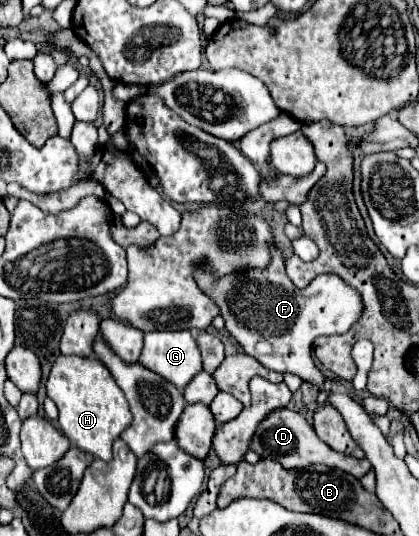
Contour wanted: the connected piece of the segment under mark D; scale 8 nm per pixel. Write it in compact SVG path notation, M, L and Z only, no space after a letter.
M287 408L271 412L259 424L259 428L255 432L255 438L251 442L251 450L255 450L261 458L277 460L285 468L305 468L309 464L321 464L321 466L329 466L329 468L341 468L343 472L353 474L355 478L361 478L371 468L367 458L359 460L359 458L351 458L351 456L345 456L345 454L339 454L339 452L331 450L323 440L319 440L313 426L301 414L291 412Z

